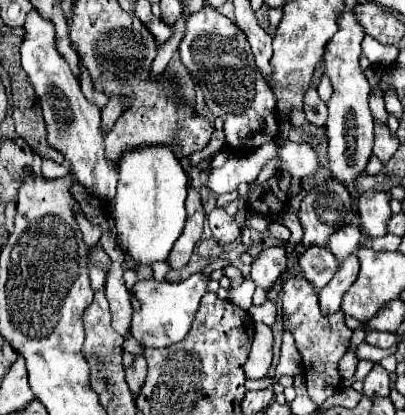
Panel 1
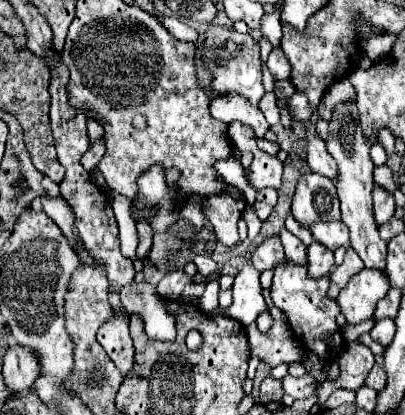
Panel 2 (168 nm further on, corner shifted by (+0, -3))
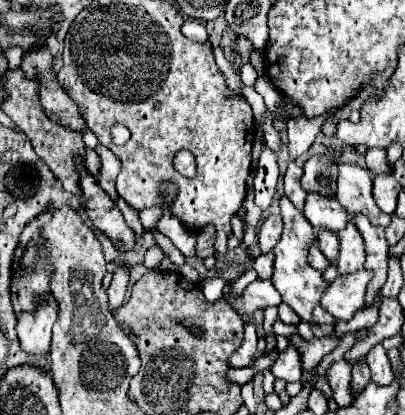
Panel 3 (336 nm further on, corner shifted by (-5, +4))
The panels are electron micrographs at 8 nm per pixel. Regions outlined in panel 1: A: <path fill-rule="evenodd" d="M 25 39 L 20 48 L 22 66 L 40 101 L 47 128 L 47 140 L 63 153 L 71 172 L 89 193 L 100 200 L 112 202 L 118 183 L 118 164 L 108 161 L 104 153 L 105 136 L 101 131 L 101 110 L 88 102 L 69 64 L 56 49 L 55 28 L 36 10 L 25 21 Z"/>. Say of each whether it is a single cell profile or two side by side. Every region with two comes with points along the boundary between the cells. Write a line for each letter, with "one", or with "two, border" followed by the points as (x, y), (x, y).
A: one

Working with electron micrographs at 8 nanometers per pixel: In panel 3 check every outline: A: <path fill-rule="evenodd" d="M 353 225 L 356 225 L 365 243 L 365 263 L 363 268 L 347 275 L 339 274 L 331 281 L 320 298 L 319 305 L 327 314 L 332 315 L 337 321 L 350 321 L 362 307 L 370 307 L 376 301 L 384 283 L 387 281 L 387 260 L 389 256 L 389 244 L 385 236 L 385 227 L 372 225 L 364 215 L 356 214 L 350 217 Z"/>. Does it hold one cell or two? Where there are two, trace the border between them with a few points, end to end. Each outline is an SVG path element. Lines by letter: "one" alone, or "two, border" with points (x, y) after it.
A: two, border (363, 268), (367, 268), (372, 273), (366, 285), (364, 305)

